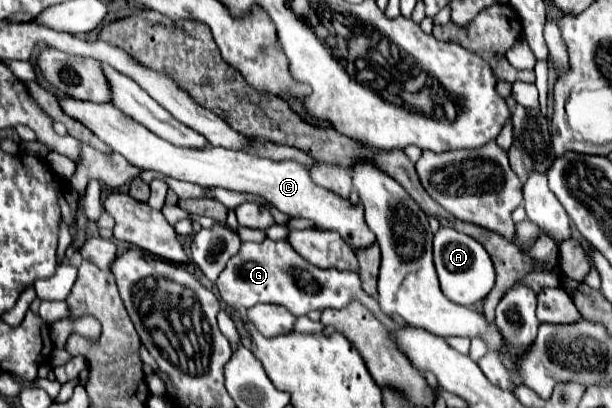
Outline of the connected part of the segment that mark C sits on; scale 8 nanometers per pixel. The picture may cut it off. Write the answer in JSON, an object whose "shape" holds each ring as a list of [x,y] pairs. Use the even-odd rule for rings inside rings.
{"shape":[[[59,97],[59,101],[67,115],[89,127],[101,141],[105,141],[115,153],[121,153],[135,167],[151,169],[165,177],[191,181],[203,187],[223,187],[239,193],[259,195],[289,217],[305,217],[313,221],[317,229],[337,231],[351,249],[367,249],[375,243],[375,235],[369,231],[363,219],[363,205],[351,203],[349,199],[343,199],[331,191],[323,191],[323,187],[315,187],[309,171],[295,161],[273,163],[271,159],[259,159],[243,151],[227,151],[221,147],[207,147],[207,151],[175,147],[151,133],[147,127],[135,123],[131,117],[123,115],[113,103],[99,105],[69,97]]]}

